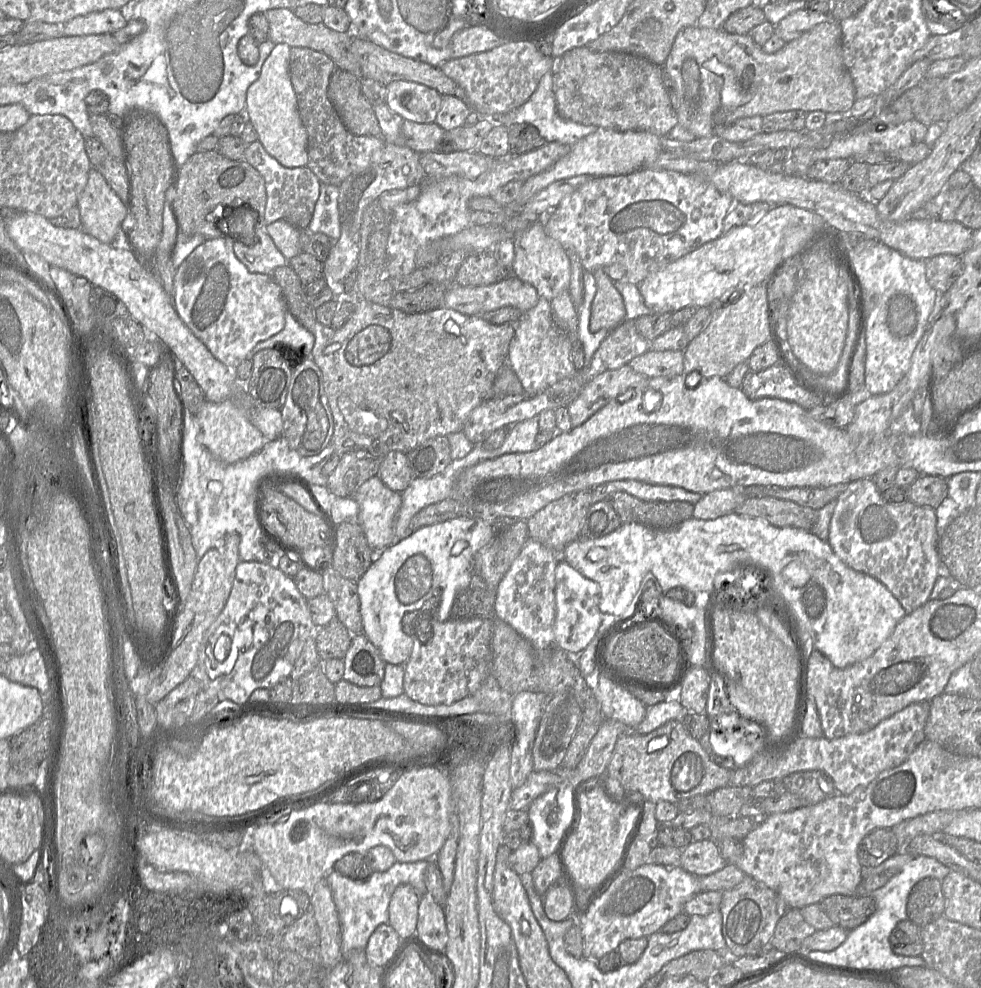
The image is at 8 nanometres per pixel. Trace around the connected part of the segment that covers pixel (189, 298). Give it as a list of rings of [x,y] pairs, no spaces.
[[[206,240],[177,268],[173,304],[191,332],[222,364],[236,369],[261,341],[279,333],[285,324],[286,301],[272,275],[250,273],[233,251],[234,240]]]

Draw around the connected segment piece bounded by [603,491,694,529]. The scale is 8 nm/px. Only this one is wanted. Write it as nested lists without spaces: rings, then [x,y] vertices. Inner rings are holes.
[[[615,492],[603,501],[609,503],[623,523],[639,523],[655,529],[671,529],[693,517],[694,504],[685,501],[643,501],[626,492]]]

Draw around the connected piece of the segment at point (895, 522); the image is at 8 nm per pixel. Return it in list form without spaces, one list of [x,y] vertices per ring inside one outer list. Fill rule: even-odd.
[[[872,478],[851,481],[835,500],[829,524],[827,542],[834,553],[850,568],[878,579],[897,598],[907,613],[911,613],[930,600],[934,584],[939,577],[940,557],[937,550],[935,510],[907,501],[902,505],[885,502]]]

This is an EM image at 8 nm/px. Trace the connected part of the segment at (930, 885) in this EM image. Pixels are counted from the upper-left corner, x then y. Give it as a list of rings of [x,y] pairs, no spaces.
[[[923,878],[918,881],[907,901],[908,919],[919,928],[944,914],[945,897],[942,882],[937,878]]]

